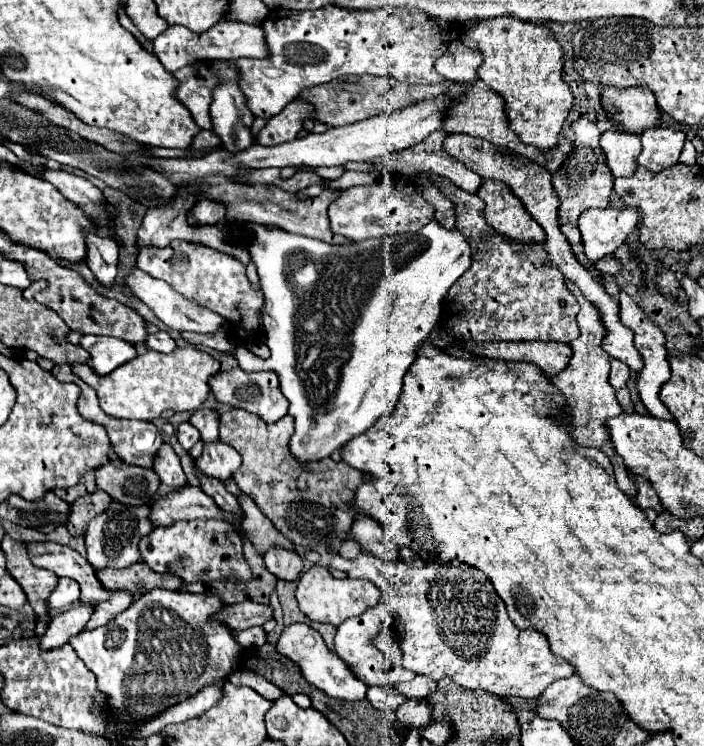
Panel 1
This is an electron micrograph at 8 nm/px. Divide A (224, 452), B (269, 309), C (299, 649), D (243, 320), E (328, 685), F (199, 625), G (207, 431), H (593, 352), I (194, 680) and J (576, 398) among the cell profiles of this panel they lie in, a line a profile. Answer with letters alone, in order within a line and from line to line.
A
B
C E
D
F I
G
H J

